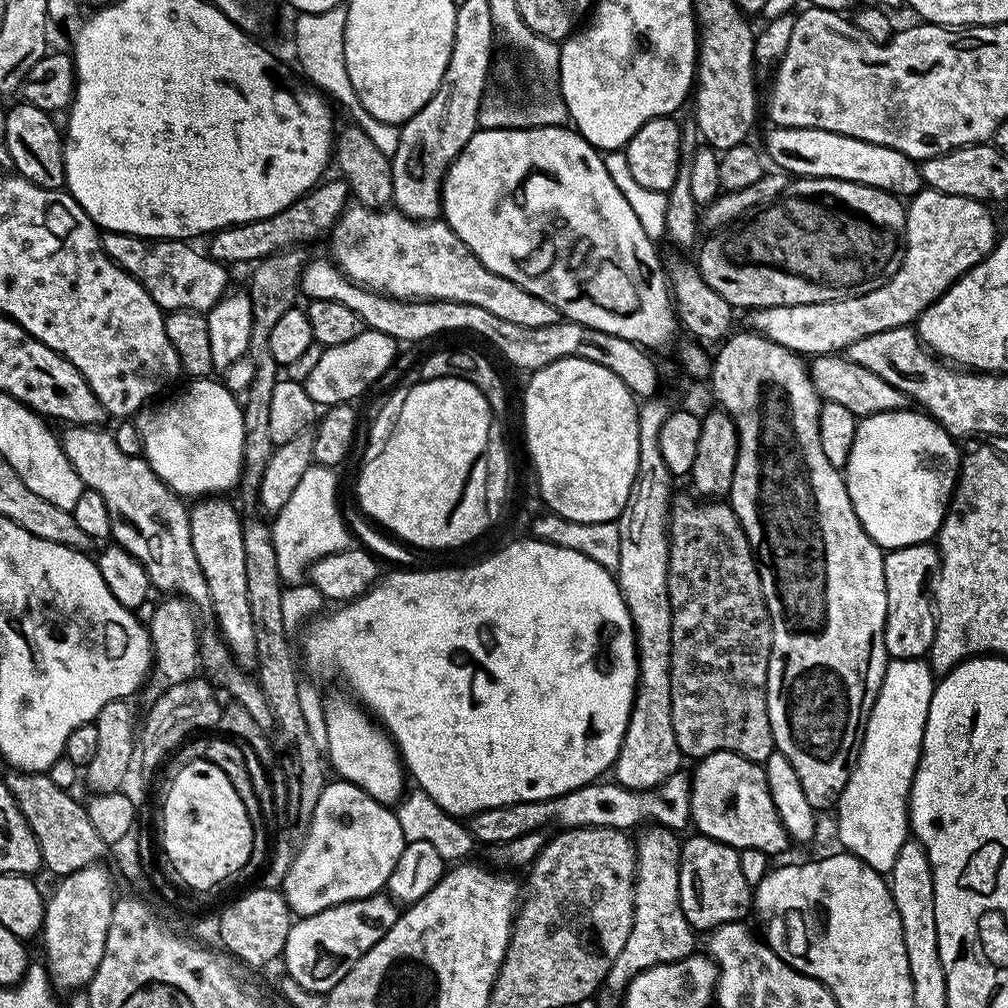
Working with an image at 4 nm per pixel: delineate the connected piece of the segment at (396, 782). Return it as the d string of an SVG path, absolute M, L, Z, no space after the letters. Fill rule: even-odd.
M336 696L324 704L324 736L328 739L326 744L326 760L329 765L336 767L335 775L341 780L348 780L354 786L366 790L370 798L380 804L395 805L405 795L404 780L406 769L396 751L396 744L392 737L384 731L383 727L355 699L347 700L344 696Z

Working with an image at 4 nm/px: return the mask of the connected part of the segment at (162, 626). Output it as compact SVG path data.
M164 598L157 603L154 616L146 625L148 637L152 643L151 680L146 688L149 701L158 699L171 684L193 679L201 667L200 638L202 632L201 629L196 629L196 616L192 611L194 611L193 605L187 599Z

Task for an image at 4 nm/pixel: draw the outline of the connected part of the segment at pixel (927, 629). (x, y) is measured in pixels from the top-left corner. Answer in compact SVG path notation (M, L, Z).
M935 543L911 544L905 548L893 548L884 558L886 578L886 622L884 623L884 645L889 657L894 660L918 660L927 657L934 642L936 613L930 595L930 585L940 571L940 554Z

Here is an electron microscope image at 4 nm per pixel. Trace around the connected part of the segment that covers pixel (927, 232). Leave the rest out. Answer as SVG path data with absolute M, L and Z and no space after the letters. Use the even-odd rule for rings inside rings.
M925 187L923 190L911 197L910 203L907 205L906 211L906 244L904 245L904 264L901 268L889 278L882 286L878 286L878 290L870 290L861 296L846 296L826 302L814 302L813 304L799 304L798 306L770 306L769 308L753 308L747 313L747 327L751 331L759 332L761 336L770 338L774 342L778 342L783 348L789 348L790 351L797 354L803 354L805 357L811 358L814 356L826 356L832 353L840 354L849 348L854 342L858 342L858 338L870 338L870 334L882 334L882 330L894 330L895 328L907 328L915 325L921 314L927 310L935 300L946 291L953 282L956 281L962 274L966 274L978 262L982 262L988 255L991 254L993 248L996 247L998 239L998 231L996 232L996 224L992 221L992 216L988 213L989 205L979 200L971 200L970 198L962 198L954 194L942 194L938 190Z

